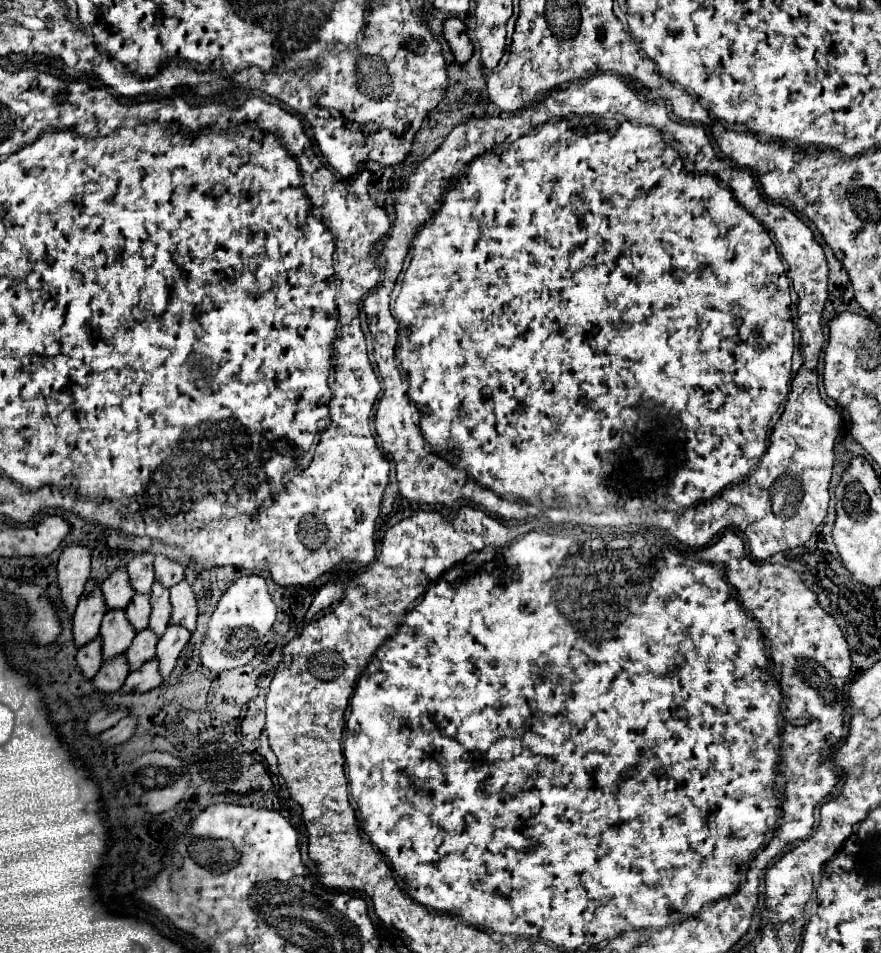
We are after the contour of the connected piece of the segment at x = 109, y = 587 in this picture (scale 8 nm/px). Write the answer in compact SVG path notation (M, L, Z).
M114 570L112 576L100 584L100 590L102 590L102 596L104 596L104 602L106 602L108 610L126 608L128 600L134 594L130 584L128 584L126 570Z

